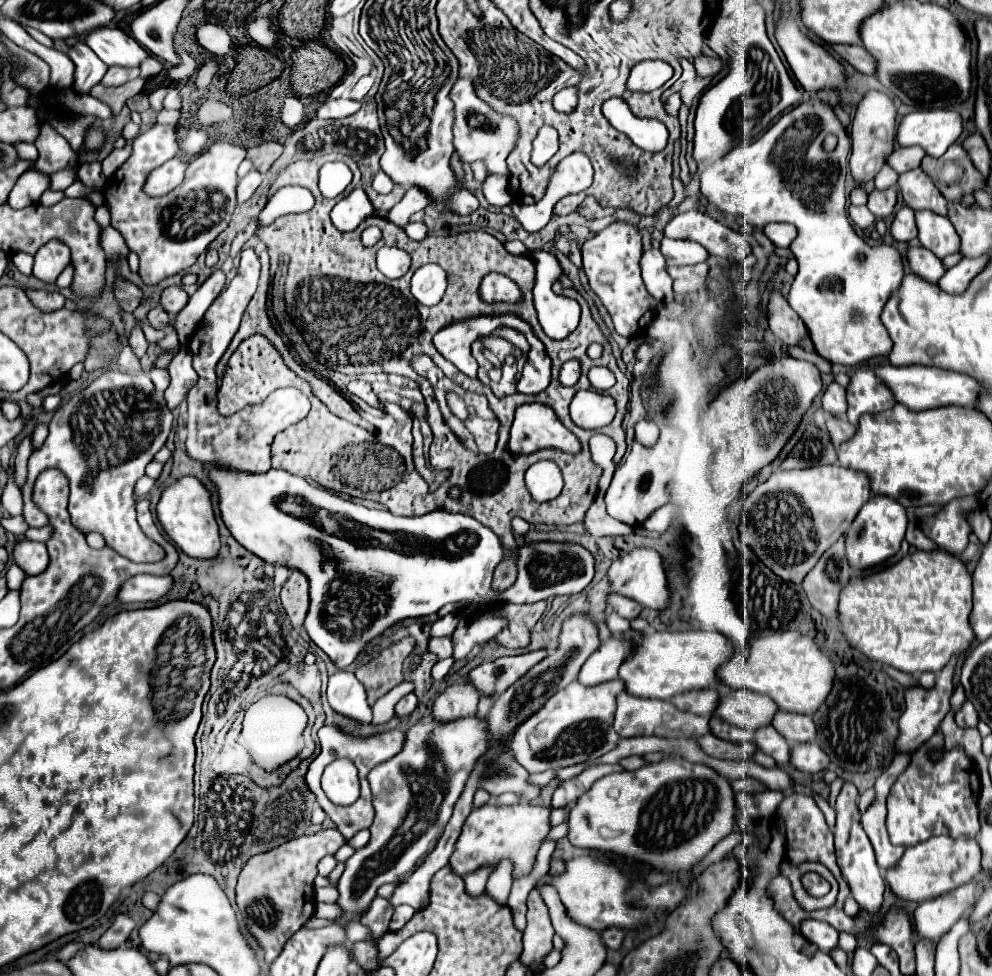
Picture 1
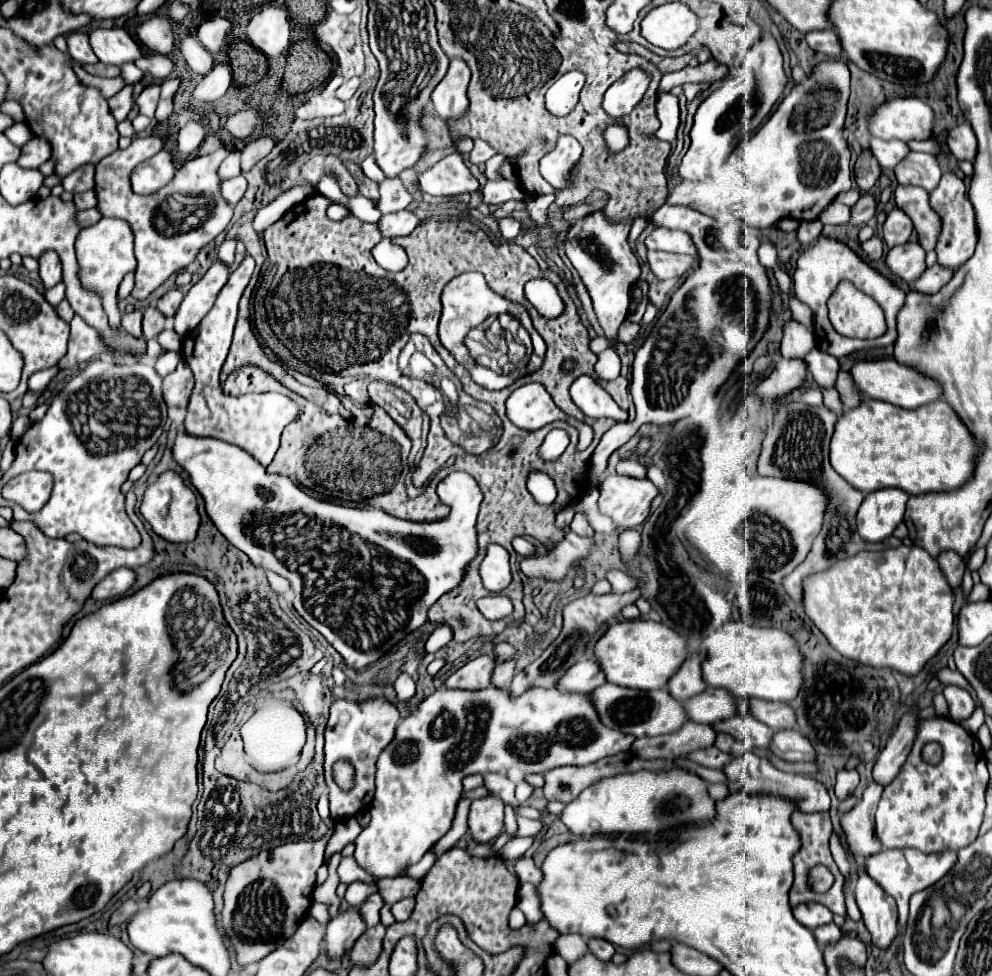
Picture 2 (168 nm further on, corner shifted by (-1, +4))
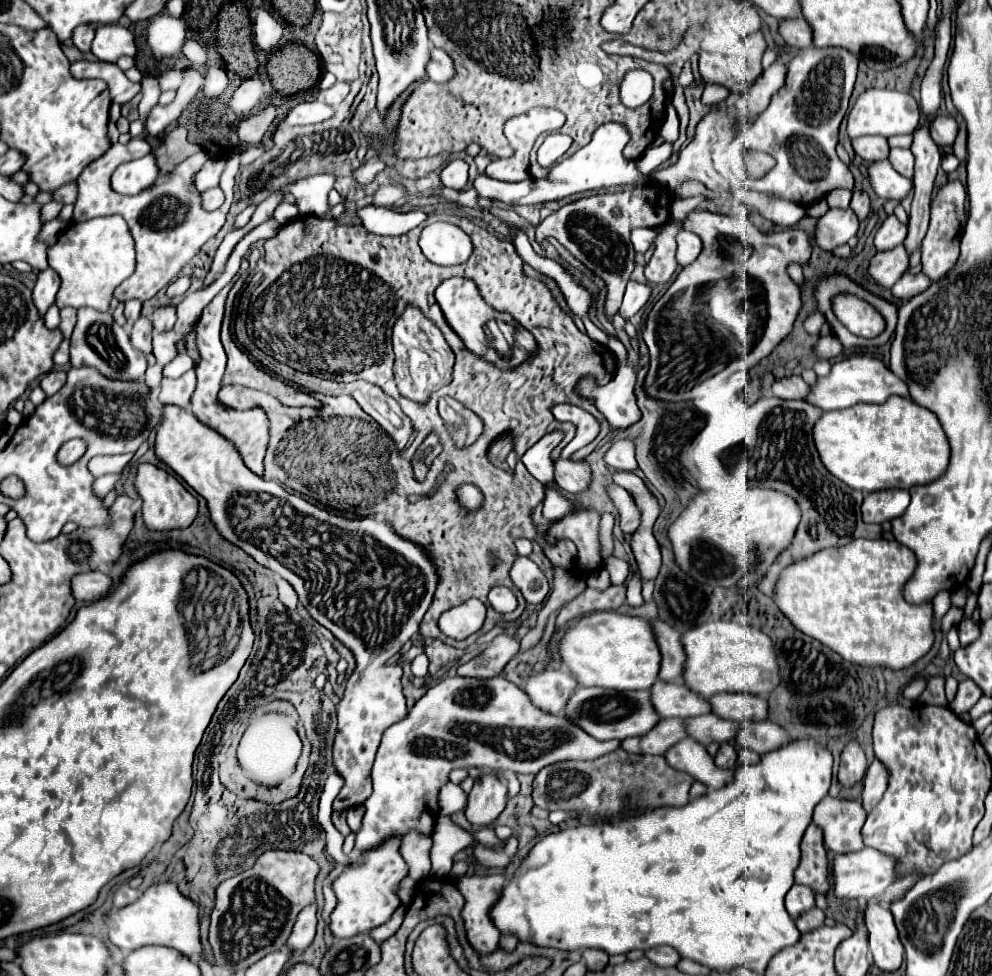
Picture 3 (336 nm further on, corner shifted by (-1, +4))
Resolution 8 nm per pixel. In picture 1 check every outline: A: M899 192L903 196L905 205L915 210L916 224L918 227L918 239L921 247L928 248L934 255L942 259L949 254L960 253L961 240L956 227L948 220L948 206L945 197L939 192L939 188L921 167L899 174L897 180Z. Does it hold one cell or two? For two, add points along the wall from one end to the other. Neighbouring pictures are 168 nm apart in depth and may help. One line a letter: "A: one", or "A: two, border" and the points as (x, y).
A: two, border (915, 211), (931, 210), (938, 215), (947, 217)

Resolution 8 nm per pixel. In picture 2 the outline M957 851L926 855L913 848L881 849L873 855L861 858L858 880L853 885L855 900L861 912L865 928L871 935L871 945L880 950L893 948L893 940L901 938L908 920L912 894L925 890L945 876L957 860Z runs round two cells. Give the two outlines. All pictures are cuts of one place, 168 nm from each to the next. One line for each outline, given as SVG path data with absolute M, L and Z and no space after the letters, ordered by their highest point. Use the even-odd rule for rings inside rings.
M913 848L881 849L873 855L861 858L859 870L869 875L871 880L878 887L882 888L885 895L891 896L895 900L898 908L898 925L900 933L904 933L906 920L908 920L909 902L912 894L925 890L928 886L935 884L941 877L945 876L953 863L957 860L957 851L939 852L933 855L926 855L922 852L914 851Z
M859 870L856 881L853 885L855 900L865 928L871 935L870 944L880 950L893 948L893 940L901 938L895 900L885 895L882 888L862 870Z

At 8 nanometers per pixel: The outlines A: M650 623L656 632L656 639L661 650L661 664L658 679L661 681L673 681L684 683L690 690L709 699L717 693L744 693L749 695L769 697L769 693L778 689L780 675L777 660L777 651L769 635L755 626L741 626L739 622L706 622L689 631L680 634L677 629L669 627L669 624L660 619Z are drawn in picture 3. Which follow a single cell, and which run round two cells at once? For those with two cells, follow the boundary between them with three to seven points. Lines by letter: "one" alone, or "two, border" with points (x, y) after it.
A: two, border (682, 634), (681, 642), (685, 654), (681, 678), (683, 681)

